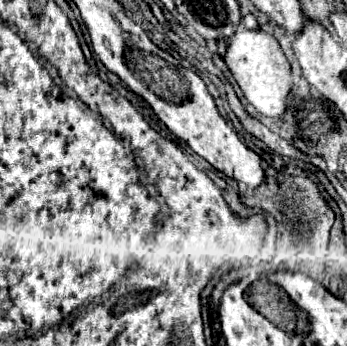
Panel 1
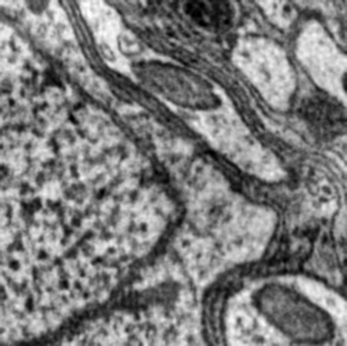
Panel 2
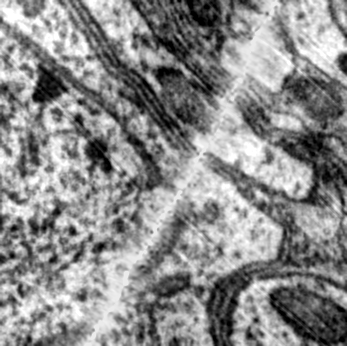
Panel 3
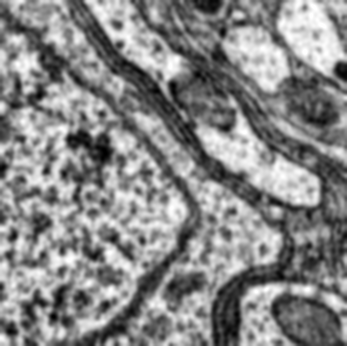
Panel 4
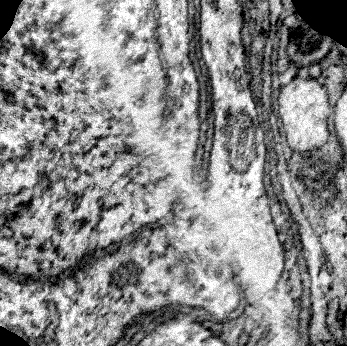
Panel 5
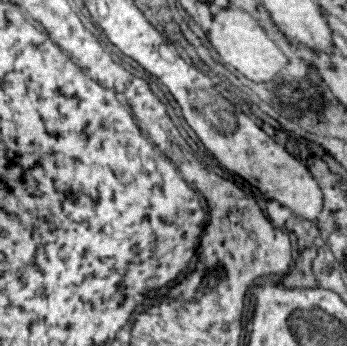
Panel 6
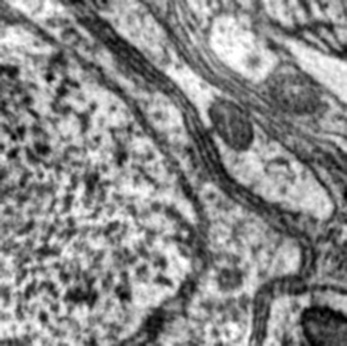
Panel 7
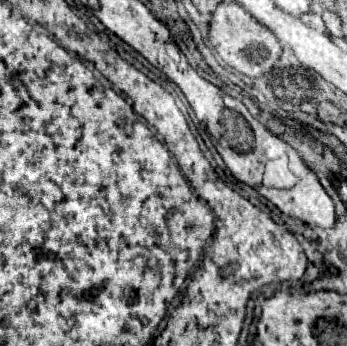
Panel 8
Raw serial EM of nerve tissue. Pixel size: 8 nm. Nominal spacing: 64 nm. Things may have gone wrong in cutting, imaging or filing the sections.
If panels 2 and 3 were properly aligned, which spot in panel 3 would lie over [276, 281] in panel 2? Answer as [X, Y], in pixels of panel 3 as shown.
[281, 278]

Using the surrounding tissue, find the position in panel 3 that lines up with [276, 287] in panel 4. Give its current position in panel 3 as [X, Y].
[286, 285]

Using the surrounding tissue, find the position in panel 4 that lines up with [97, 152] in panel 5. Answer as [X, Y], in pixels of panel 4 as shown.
[98, 201]

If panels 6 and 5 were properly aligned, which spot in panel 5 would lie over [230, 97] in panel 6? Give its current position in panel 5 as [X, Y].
[264, 147]

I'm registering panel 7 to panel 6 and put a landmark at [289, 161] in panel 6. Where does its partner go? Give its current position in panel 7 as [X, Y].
[294, 163]

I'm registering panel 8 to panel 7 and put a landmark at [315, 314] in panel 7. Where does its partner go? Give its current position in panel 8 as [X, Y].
[314, 316]

